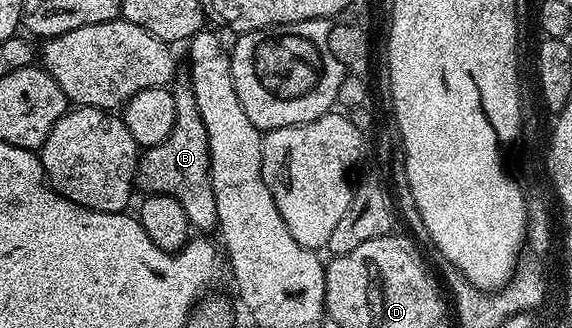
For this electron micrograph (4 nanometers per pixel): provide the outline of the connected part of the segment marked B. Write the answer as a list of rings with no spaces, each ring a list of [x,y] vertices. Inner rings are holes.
[[[184,84],[173,91],[176,100],[176,124],[172,132],[160,144],[149,147],[138,159],[139,187],[146,194],[167,194],[180,200],[180,208],[188,216],[191,227],[198,232],[213,231],[218,224],[216,216],[216,192],[212,192],[210,179],[210,149],[204,120],[197,108],[194,91]]]

